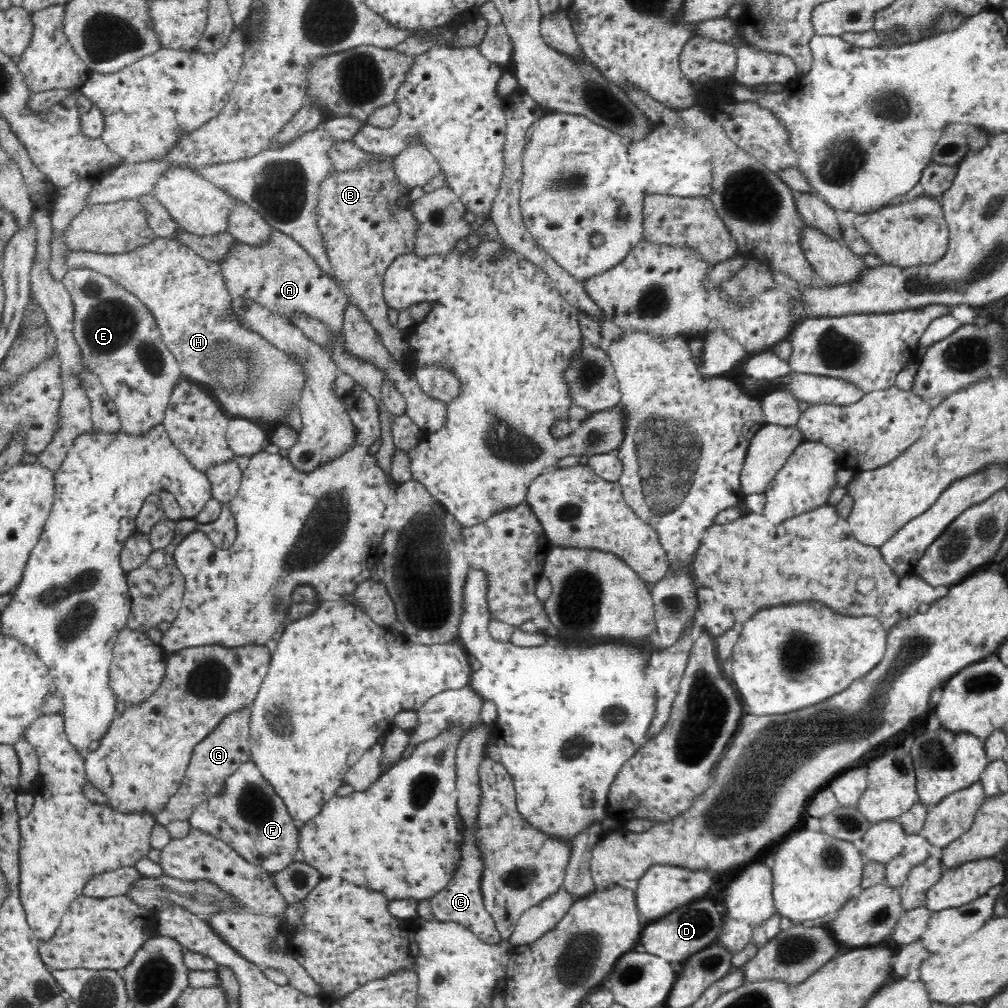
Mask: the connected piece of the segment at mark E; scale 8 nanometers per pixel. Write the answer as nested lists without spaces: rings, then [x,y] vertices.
[[[85,266],[68,268],[61,282],[71,296],[75,310],[73,335],[80,347],[80,359],[98,376],[113,400],[121,420],[121,431],[138,436],[162,423],[172,391],[184,376],[176,357],[164,345],[150,309],[114,279]]]

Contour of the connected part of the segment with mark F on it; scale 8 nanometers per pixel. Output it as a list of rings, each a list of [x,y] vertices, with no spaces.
[[[251,760],[226,777],[220,793],[196,804],[187,820],[192,829],[224,841],[250,864],[268,872],[275,873],[292,864],[298,852],[299,824],[286,812],[282,799]]]

